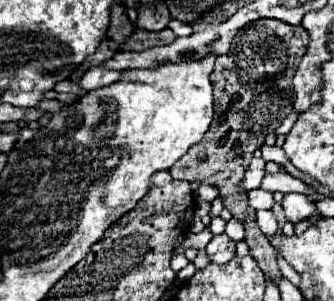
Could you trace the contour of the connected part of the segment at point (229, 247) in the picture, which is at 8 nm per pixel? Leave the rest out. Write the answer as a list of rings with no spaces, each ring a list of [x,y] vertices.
[[[225,233],[215,235],[207,245],[207,257],[211,263],[227,263],[235,257],[235,241],[229,239]]]

